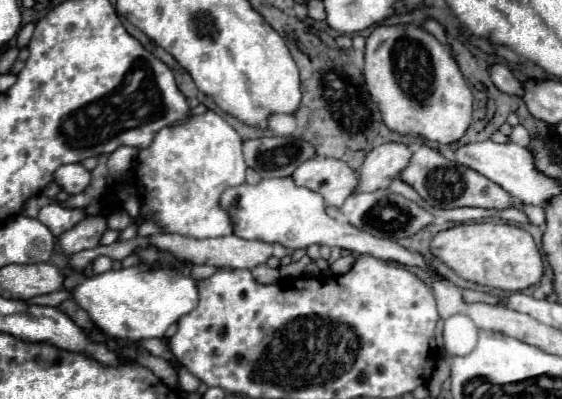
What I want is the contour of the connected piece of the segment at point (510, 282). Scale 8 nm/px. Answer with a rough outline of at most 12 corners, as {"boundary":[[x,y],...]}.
{"boundary":[[458,224],[430,250],[462,278],[504,292],[544,274],[514,224]]}

